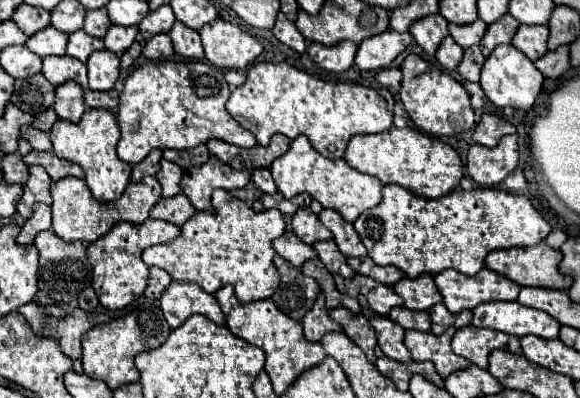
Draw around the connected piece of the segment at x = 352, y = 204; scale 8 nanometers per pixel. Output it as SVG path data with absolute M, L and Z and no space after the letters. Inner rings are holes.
M297 137L291 141L291 147L285 155L277 157L271 165L271 173L277 189L283 197L295 197L307 191L313 199L317 199L323 209L339 211L349 223L353 223L363 211L379 205L381 201L381 183L375 177L353 171L353 167L345 159L327 159L319 155L307 137Z

